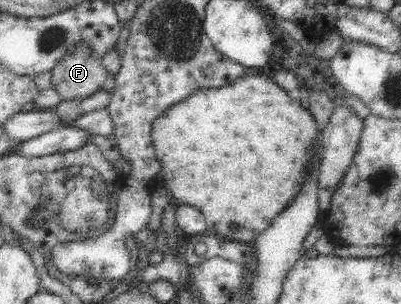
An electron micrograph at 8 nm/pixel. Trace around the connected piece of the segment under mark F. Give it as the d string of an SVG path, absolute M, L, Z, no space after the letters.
M80 41L74 50L54 64L51 86L63 100L90 96L103 86L107 72L108 69L104 68L101 59L94 57L90 45Z

